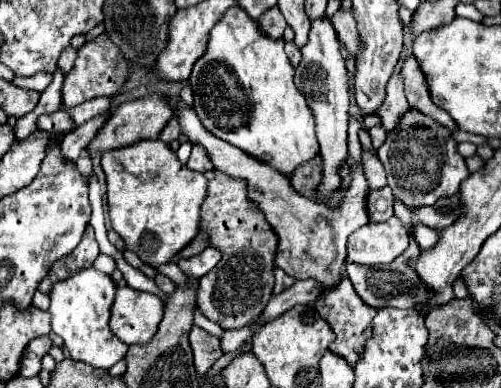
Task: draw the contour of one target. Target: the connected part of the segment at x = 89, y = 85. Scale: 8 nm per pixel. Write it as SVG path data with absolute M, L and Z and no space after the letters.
M107 34L97 36L91 42L85 42L83 48L79 48L79 58L75 60L73 70L65 76L63 82L63 108L71 108L77 104L83 104L85 100L91 100L95 96L115 96L127 82L127 76L131 72L131 62L127 58L119 58L119 46L107 38Z

